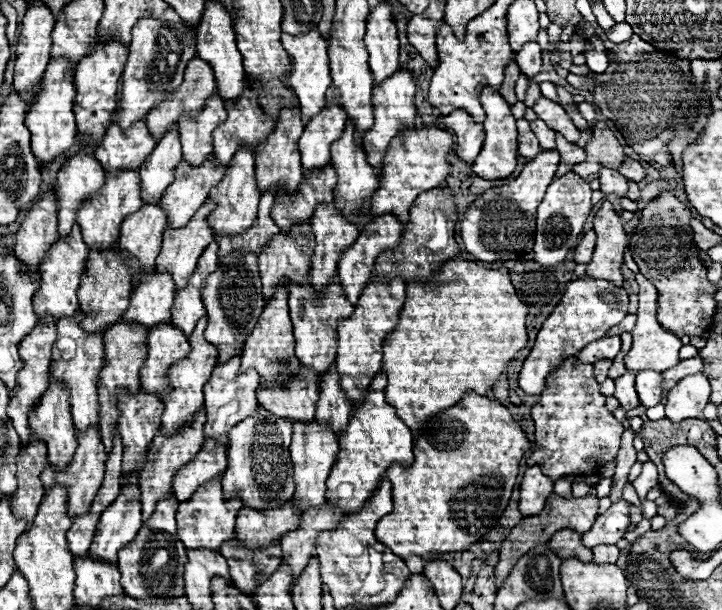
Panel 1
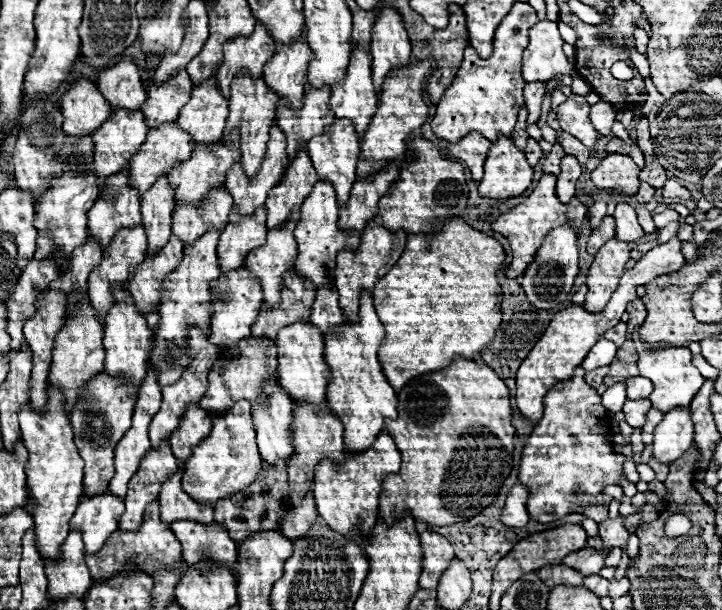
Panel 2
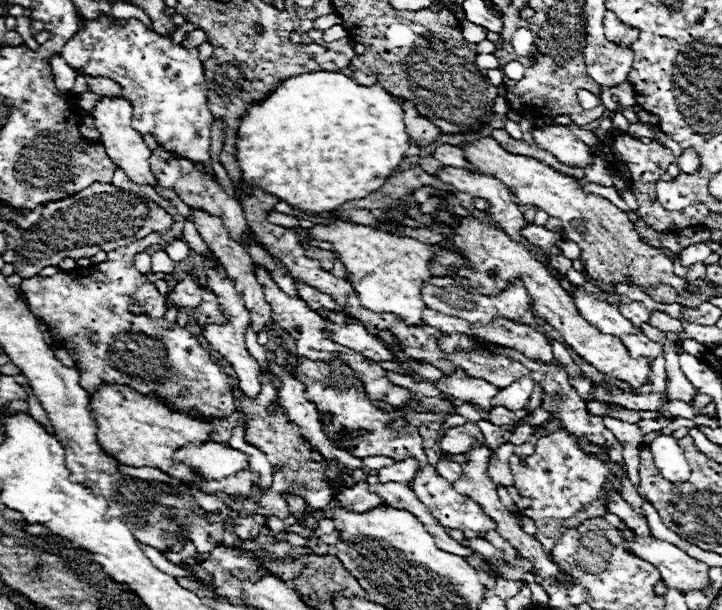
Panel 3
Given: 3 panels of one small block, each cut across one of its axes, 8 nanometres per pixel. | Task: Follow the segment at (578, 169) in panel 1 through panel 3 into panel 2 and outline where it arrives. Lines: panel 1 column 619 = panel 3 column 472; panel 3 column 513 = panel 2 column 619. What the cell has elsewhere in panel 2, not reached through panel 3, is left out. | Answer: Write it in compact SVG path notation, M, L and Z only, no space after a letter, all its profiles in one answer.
M608 154L600 160L598 168L592 170L590 178L594 182L594 186L598 190L612 190L614 194L624 194L624 196L634 196L638 192L638 186L640 186L640 180L638 180L638 174L640 174L640 168L634 164L634 160L626 154Z

